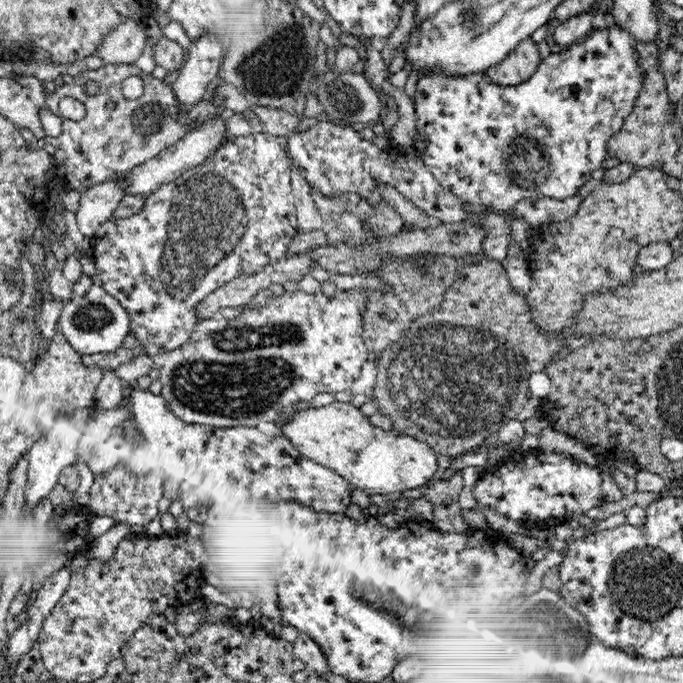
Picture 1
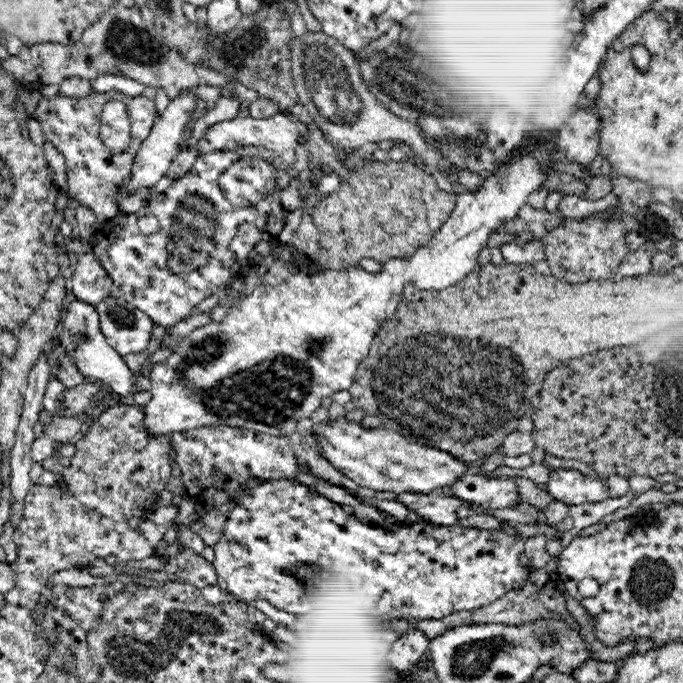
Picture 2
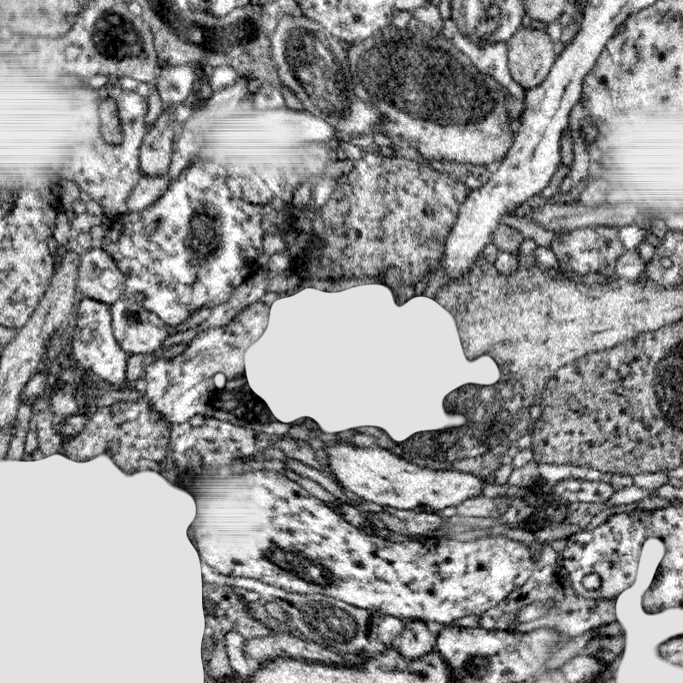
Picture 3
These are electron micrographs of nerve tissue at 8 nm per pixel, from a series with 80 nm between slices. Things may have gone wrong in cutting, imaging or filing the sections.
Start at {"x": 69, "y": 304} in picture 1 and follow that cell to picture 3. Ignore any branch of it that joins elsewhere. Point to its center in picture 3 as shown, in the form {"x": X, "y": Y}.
{"x": 138, "y": 332}

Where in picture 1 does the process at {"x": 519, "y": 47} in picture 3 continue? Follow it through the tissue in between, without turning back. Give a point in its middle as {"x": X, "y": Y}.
{"x": 520, "y": 66}

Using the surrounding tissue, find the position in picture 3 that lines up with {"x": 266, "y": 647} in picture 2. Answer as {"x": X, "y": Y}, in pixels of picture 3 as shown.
{"x": 262, "y": 626}

